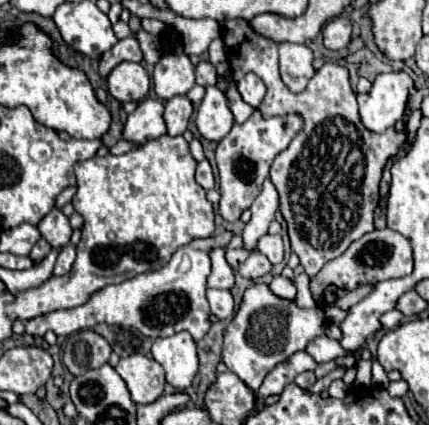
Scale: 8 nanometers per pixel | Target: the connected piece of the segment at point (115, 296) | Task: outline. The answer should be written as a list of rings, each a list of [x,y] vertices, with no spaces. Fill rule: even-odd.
[[[225,231],[220,235],[193,240],[187,246],[181,246],[161,270],[137,274],[135,278],[127,282],[105,286],[93,292],[93,296],[77,308],[57,310],[57,312],[49,312],[45,316],[27,320],[25,322],[27,334],[45,336],[47,330],[53,330],[57,336],[67,336],[67,334],[93,328],[95,324],[105,322],[109,326],[135,328],[137,332],[149,338],[165,338],[181,330],[187,330],[193,336],[193,340],[199,342],[211,328],[209,302],[205,296],[205,290],[207,290],[205,282],[207,282],[207,276],[211,274],[209,252],[213,248],[225,248],[232,237],[232,232]]]

